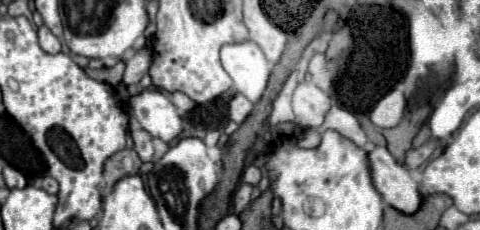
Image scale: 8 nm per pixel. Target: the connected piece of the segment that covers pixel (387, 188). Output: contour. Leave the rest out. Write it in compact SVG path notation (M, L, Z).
M373 147L367 155L367 161L373 185L383 201L395 209L401 209L403 213L413 213L413 209L421 205L419 183L385 147Z

